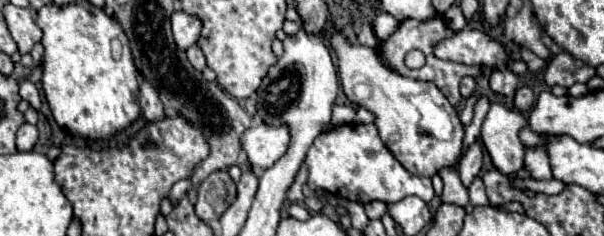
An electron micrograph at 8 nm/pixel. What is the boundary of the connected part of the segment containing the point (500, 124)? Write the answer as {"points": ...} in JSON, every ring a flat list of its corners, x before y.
{"points":[[491,103,481,125,481,141,489,151,493,165,503,175,511,177,523,167,525,147,519,139,519,131,525,125,527,119,519,111,511,111,501,103]]}

